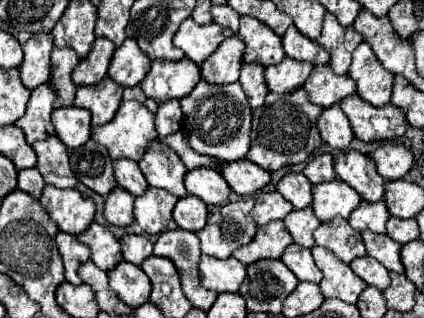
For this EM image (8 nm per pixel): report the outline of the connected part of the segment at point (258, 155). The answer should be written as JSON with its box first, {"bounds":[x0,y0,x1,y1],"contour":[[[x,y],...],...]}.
{"bounds":[246,87,322,171],"contour":[[[302,87],[284,95],[268,93],[266,103],[258,109],[252,109],[252,145],[246,157],[266,171],[278,171],[282,167],[306,161],[322,143],[320,131],[316,127],[320,113],[322,107],[314,105]]]}

